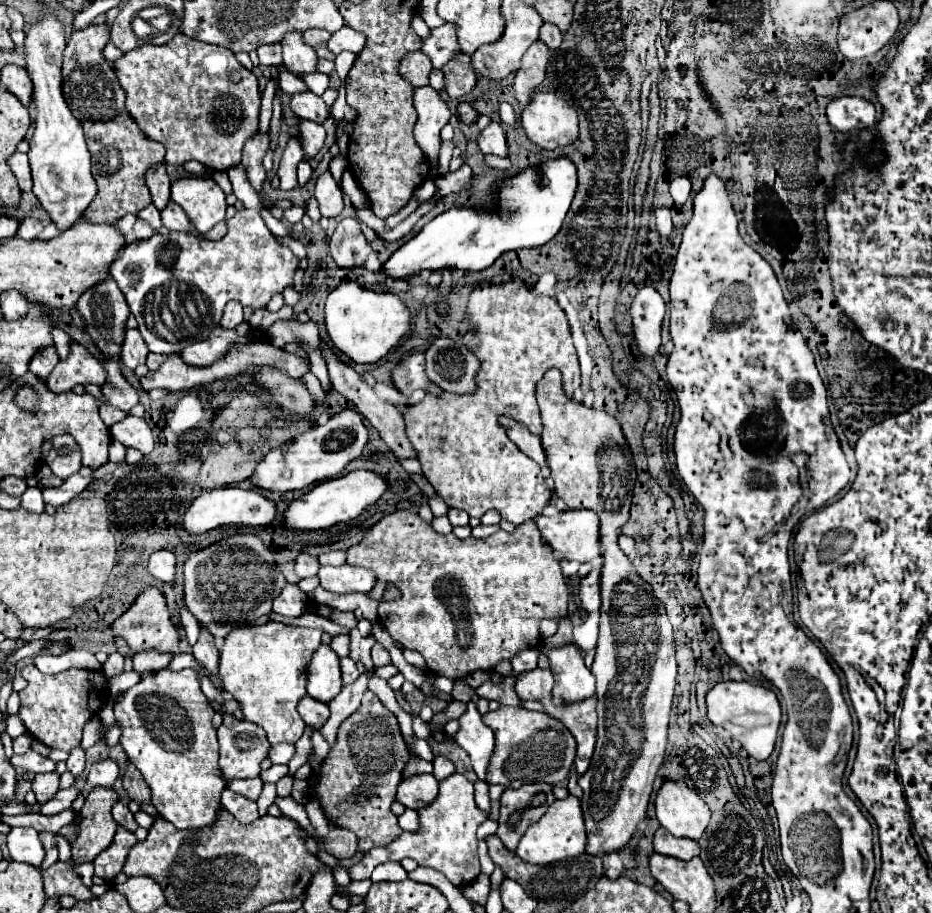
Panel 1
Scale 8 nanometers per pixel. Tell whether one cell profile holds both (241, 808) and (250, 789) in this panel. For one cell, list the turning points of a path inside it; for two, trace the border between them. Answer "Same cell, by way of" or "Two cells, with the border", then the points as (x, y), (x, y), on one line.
Two cells, with the border (228, 787), (229, 789), (231, 789), (231, 791), (235, 791), (235, 793), (238, 793), (239, 795), (245, 797), (245, 799), (257, 802)

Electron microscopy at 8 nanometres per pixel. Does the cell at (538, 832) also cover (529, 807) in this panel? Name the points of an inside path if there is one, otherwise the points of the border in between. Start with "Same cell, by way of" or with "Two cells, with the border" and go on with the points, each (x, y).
Two cells, with the border (515, 852), (525, 831), (533, 823), (539, 821), (556, 800)

